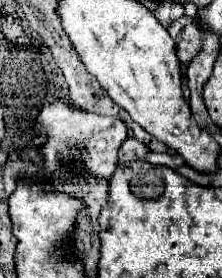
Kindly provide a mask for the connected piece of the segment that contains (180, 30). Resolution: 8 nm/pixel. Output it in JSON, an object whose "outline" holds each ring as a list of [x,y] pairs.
{"outline":[[[181,17],[173,21],[173,25],[167,29],[173,41],[177,43],[179,61],[187,67],[191,59],[201,51],[201,31],[193,25],[191,17]]]}

